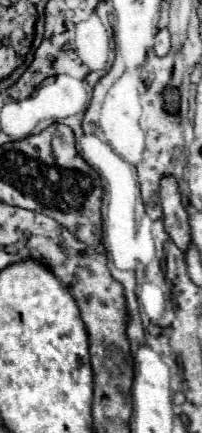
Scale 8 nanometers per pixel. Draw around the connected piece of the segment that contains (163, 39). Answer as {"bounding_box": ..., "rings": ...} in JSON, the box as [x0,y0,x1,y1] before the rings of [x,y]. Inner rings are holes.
{"bounding_box":[154,28,170,56],"rings":[[[162,28],[156,38],[154,38],[154,50],[158,56],[166,56],[168,50],[170,50],[170,34],[166,28]]]}

